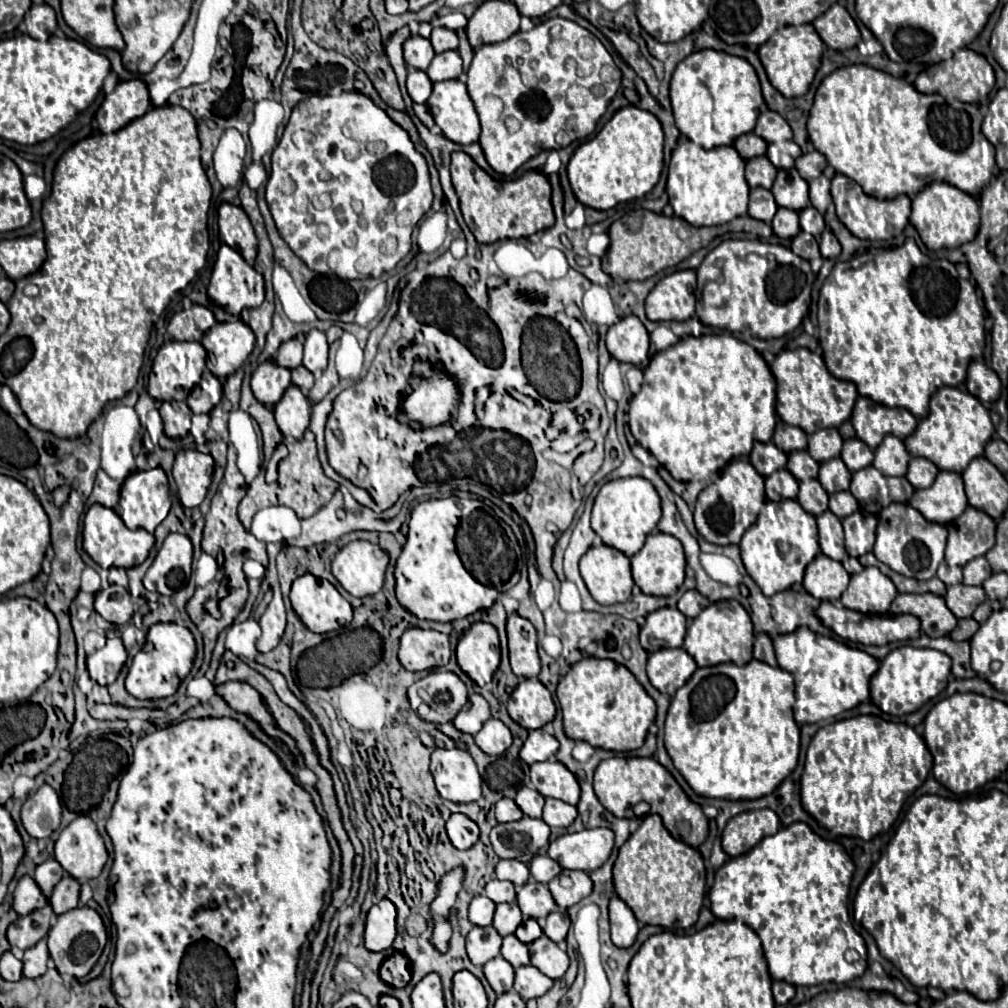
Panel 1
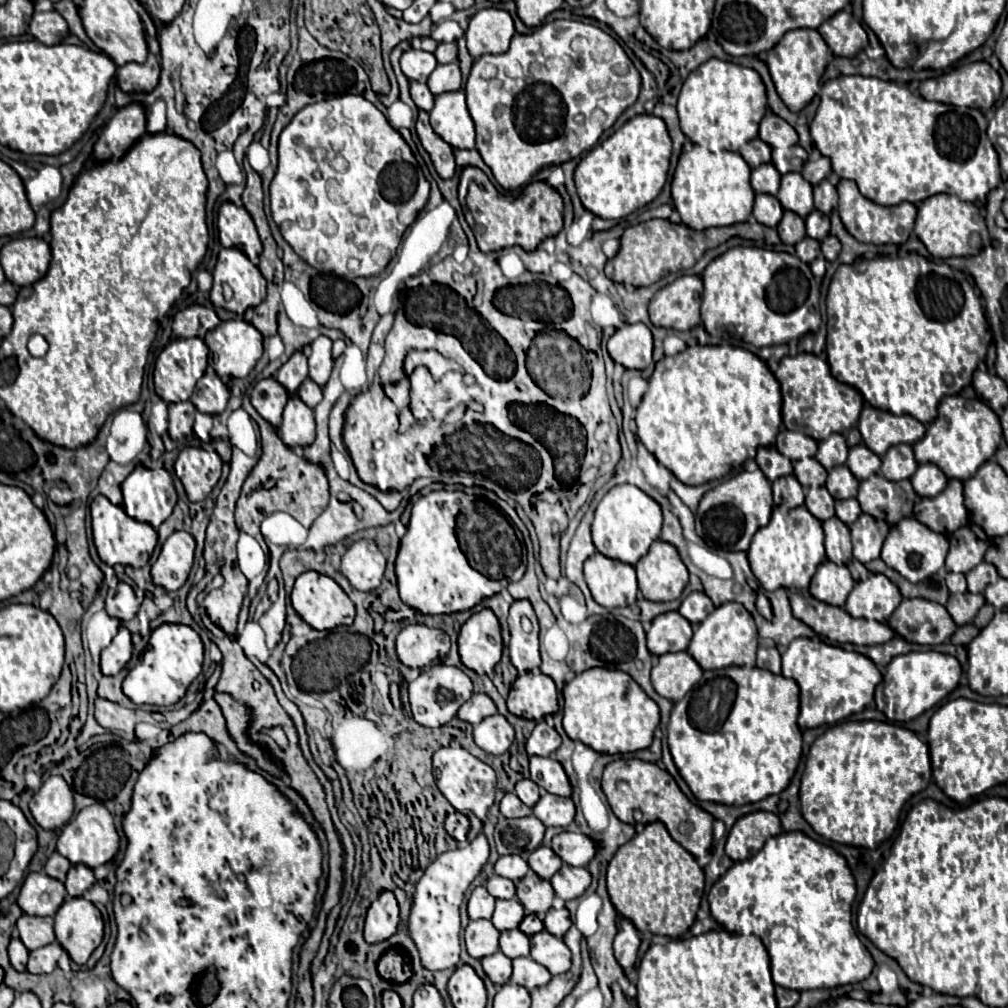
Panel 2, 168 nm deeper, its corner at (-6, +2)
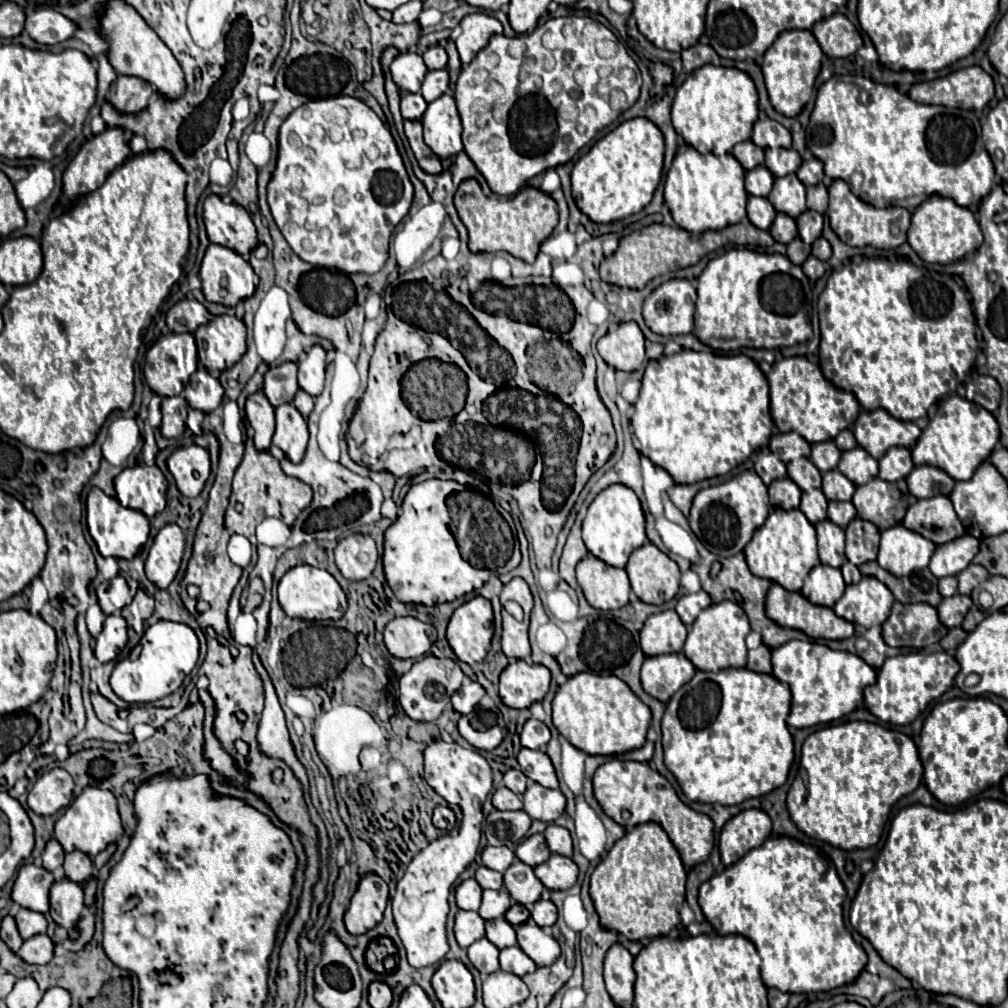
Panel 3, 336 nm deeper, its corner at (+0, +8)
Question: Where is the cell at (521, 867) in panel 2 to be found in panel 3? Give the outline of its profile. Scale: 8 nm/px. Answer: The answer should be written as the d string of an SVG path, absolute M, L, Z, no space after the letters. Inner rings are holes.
M487 846L481 852L483 866L487 866L491 870L497 870L497 872L505 872L511 866L513 858L515 858L515 854L507 846Z

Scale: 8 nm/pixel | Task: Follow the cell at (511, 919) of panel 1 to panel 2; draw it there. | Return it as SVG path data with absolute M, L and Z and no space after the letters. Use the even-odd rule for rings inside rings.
M517 898L511 900L497 900L495 902L495 912L491 922L495 924L497 930L515 930L519 928L519 922L523 920L523 906Z

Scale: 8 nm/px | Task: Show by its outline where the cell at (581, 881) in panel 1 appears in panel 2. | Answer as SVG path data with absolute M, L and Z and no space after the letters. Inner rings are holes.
M563 864L561 870L551 878L551 886L555 894L563 900L573 900L585 894L585 890L591 884L591 874L587 868L575 868L569 864Z

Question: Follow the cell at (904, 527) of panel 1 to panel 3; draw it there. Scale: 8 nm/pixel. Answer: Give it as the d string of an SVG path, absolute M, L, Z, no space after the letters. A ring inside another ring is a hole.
M897 524L881 532L877 562L893 576L907 576L911 572L927 568L933 552L933 542L907 530L903 524Z

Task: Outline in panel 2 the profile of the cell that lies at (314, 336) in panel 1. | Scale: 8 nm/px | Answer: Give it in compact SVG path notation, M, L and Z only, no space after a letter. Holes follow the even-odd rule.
M319 336L315 342L311 342L311 354L309 354L309 376L323 386L329 380L333 368L331 358L331 340L327 336Z

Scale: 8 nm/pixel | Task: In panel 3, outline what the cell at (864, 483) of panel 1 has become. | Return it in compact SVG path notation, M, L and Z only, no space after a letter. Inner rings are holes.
M873 478L867 484L857 486L851 502L859 518L873 522L879 530L885 530L893 524L901 524L905 508L911 502L911 494L905 480L885 482L881 478Z

